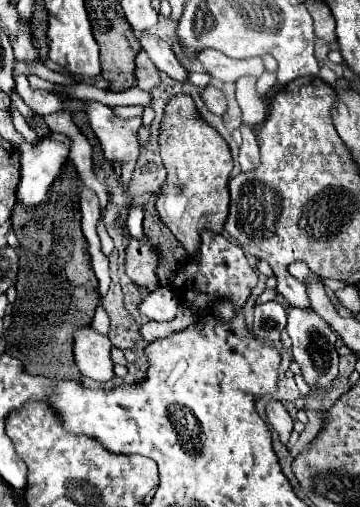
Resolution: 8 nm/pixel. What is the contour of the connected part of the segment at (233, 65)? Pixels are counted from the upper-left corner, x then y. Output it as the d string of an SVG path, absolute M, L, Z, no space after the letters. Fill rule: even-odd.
M213 48L201 50L197 60L205 68L205 72L209 72L213 78L217 78L221 82L237 82L241 76L247 76L247 74L261 76L261 72L265 70L261 58L235 60Z

